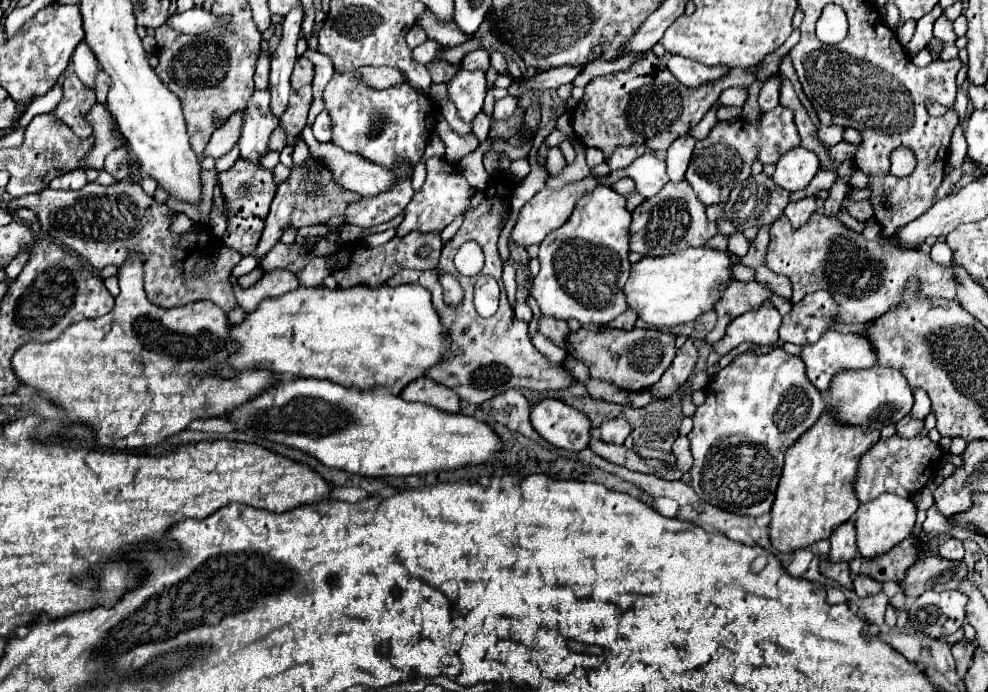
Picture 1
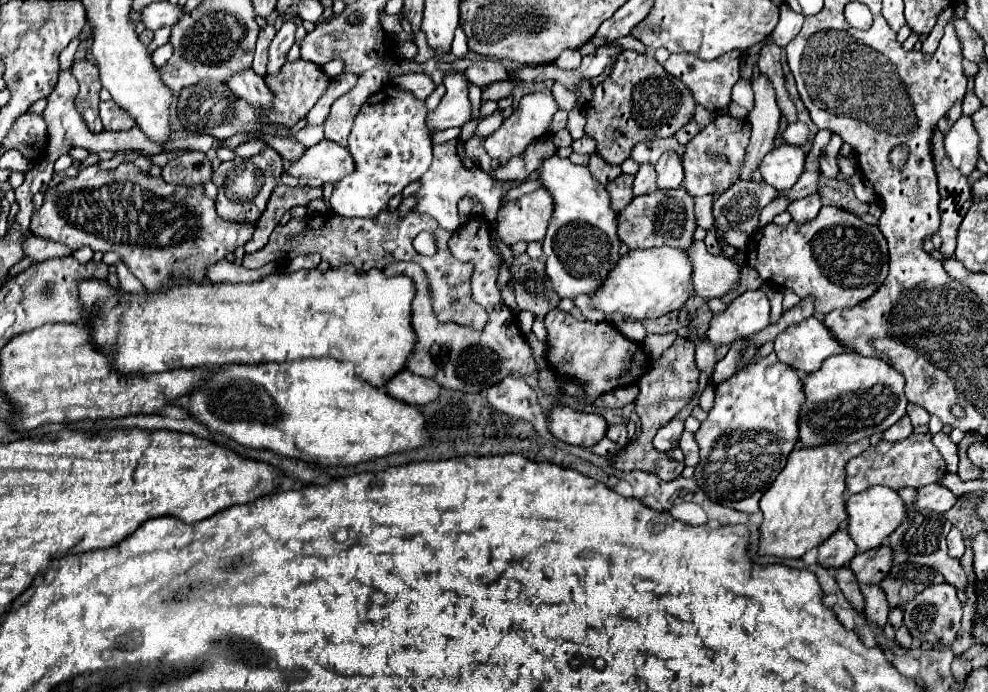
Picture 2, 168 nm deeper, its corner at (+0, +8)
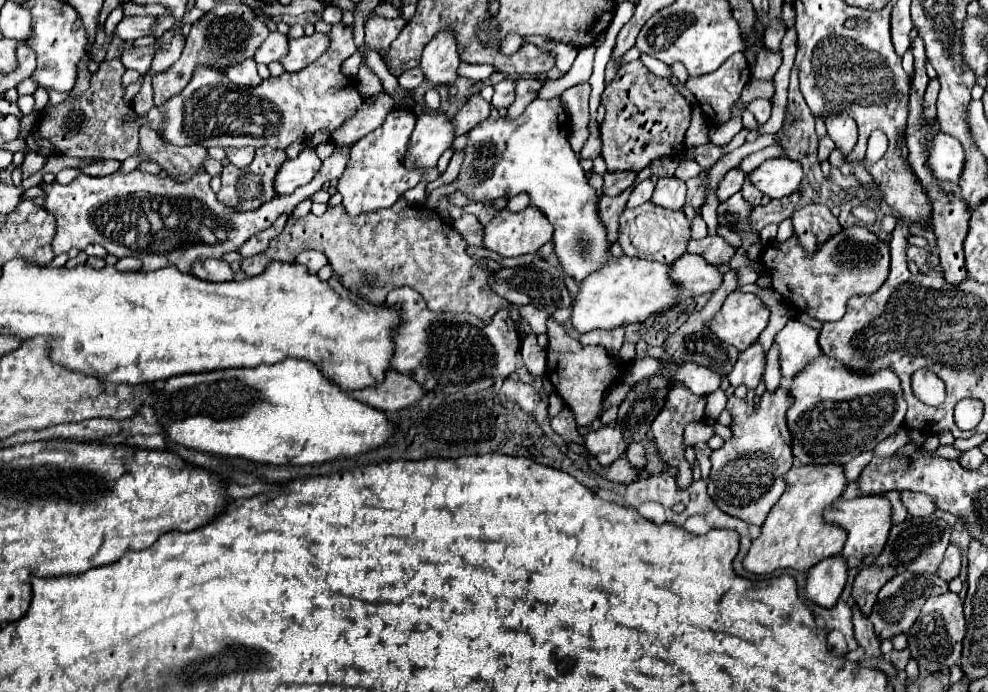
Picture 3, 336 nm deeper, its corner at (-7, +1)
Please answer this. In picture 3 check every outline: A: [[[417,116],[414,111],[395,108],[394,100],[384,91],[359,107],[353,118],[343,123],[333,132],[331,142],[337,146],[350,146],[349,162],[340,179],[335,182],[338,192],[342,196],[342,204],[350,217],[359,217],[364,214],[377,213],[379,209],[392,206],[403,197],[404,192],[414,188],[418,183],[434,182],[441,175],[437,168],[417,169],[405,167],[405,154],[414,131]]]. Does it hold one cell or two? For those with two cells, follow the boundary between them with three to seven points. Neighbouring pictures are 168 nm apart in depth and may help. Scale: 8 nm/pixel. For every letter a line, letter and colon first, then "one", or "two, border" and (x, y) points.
A: two, border (395, 108), (376, 129), (362, 135), (350, 146)

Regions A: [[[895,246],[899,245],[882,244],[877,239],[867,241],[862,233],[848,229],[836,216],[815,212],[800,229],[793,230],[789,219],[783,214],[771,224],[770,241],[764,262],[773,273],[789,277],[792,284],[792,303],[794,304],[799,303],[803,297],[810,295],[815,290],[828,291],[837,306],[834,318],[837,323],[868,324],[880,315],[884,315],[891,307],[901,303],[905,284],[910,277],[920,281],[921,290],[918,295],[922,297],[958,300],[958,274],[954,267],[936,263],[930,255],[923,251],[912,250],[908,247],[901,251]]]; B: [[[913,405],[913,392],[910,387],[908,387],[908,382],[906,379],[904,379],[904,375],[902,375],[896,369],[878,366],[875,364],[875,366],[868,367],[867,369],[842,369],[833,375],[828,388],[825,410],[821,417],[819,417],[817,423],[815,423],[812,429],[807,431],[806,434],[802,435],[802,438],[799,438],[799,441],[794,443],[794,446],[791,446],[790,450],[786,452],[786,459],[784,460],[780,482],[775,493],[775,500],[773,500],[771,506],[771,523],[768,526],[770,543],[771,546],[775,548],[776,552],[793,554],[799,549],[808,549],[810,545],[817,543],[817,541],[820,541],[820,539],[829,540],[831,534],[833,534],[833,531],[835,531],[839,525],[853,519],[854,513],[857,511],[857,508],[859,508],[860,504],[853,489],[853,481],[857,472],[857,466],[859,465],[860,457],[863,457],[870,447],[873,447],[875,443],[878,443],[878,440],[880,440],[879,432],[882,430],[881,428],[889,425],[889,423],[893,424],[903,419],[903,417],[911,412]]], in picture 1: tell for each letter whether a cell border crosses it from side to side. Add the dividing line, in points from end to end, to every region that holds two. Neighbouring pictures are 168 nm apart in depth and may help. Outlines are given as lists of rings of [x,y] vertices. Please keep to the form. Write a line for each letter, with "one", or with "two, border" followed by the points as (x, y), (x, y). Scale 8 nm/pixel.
A: one
B: two, border (824, 412), (828, 411), (842, 425), (860, 426), (864, 430), (867, 429), (878, 433)

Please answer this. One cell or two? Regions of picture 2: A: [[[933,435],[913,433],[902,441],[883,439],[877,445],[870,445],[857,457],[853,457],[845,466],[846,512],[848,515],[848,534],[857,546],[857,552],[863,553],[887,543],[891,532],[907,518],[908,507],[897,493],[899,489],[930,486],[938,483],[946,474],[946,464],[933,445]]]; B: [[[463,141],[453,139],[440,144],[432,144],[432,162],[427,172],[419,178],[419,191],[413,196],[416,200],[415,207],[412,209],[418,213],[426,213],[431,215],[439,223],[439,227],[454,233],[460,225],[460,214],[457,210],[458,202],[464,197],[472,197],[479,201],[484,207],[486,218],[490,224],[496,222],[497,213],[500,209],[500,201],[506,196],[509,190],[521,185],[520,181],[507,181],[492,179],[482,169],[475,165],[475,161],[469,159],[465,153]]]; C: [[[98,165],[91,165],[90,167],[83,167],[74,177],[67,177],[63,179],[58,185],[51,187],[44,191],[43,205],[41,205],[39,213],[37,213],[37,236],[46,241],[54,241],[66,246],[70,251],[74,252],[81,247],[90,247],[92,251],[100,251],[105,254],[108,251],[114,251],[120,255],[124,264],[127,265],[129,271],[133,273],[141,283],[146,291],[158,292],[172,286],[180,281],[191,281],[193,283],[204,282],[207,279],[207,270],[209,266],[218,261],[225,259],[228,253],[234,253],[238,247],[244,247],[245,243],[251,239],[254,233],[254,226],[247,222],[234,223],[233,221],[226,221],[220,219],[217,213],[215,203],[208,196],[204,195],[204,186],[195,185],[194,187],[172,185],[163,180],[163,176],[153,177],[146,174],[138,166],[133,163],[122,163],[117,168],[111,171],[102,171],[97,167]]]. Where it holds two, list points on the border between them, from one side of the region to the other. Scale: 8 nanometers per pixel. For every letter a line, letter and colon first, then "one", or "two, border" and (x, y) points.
A: two, border (896, 490), (890, 486), (876, 484), (868, 486), (859, 492), (847, 494)
B: one
C: one

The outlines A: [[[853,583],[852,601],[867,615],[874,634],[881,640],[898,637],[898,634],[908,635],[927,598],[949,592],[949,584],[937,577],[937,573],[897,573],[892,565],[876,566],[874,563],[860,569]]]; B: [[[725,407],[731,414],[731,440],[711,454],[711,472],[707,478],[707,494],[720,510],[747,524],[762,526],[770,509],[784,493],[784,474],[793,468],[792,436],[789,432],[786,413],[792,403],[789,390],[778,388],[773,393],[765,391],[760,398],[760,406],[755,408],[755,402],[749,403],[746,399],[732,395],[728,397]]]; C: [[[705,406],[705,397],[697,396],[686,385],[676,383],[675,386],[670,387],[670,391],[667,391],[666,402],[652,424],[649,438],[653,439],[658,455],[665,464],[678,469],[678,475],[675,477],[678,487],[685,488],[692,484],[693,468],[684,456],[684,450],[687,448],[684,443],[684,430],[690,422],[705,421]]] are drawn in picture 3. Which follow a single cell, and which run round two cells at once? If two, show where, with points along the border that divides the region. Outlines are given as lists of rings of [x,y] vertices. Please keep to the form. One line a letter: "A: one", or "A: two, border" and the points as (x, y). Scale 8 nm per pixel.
A: two, border (897, 575), (894, 575), (877, 592), (870, 613), (867, 615)
B: one
C: one

